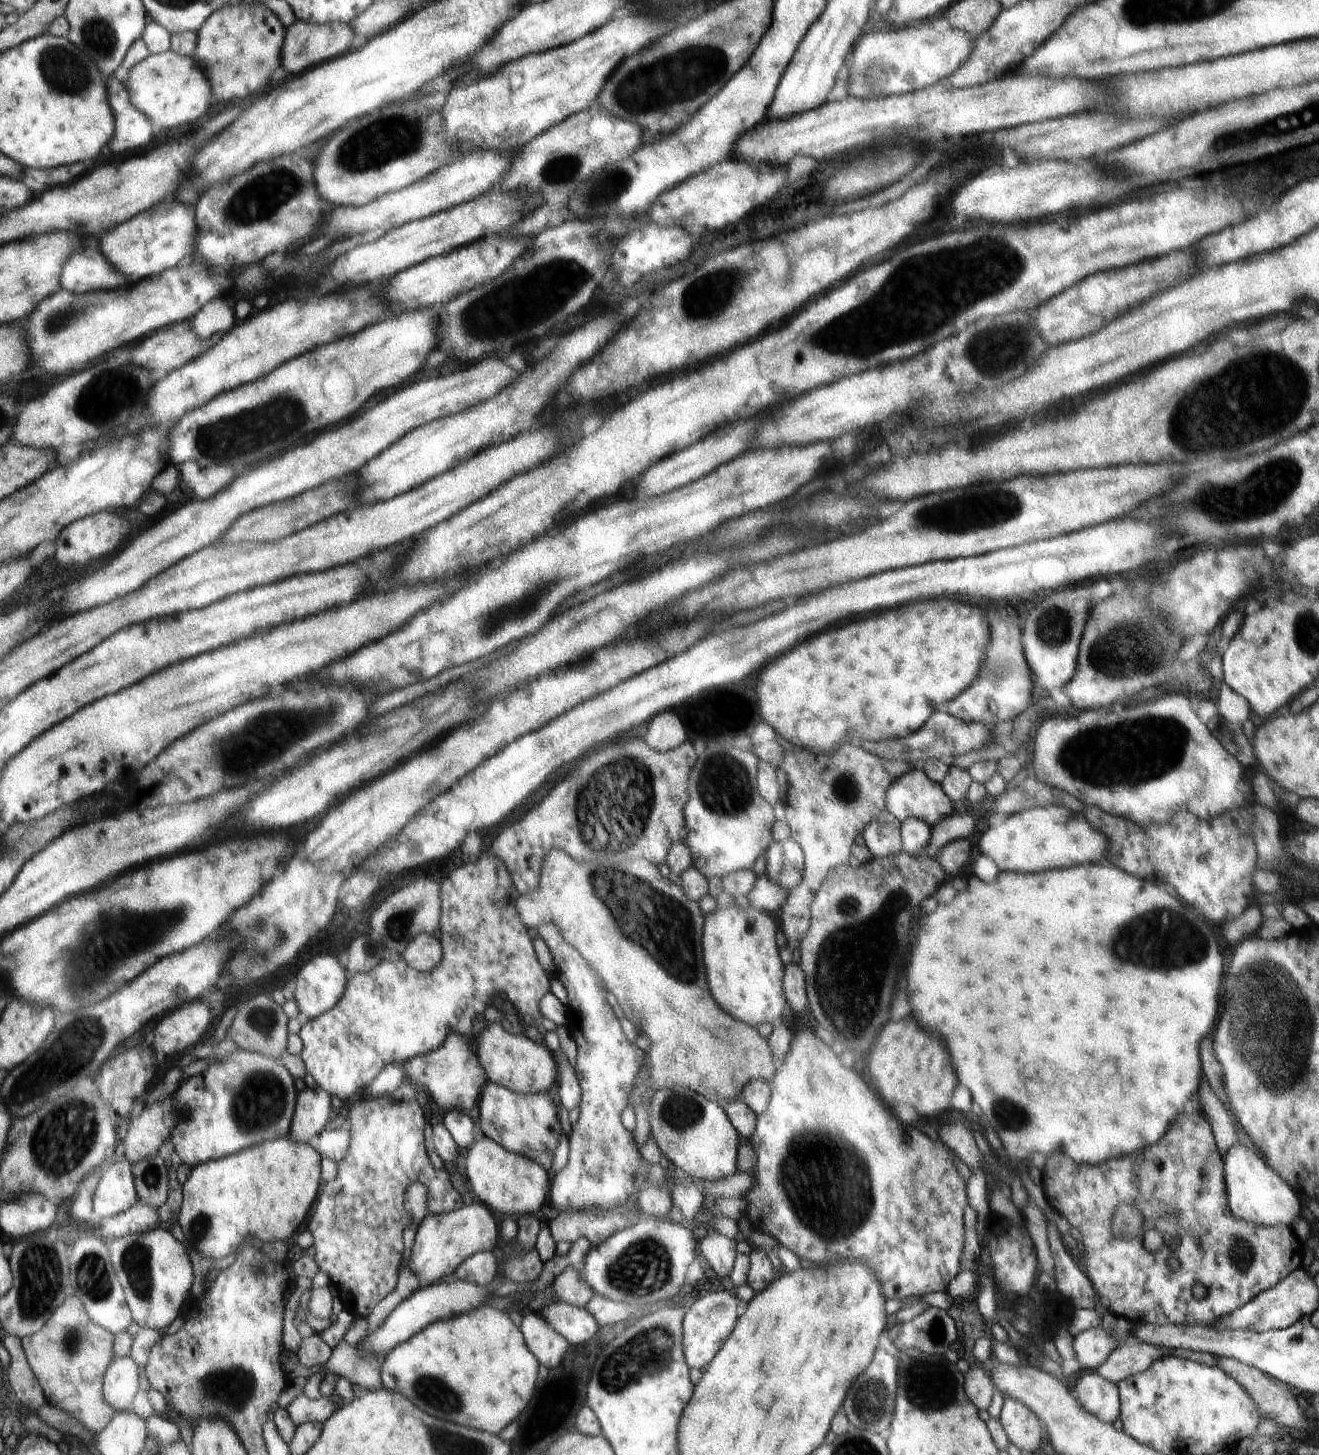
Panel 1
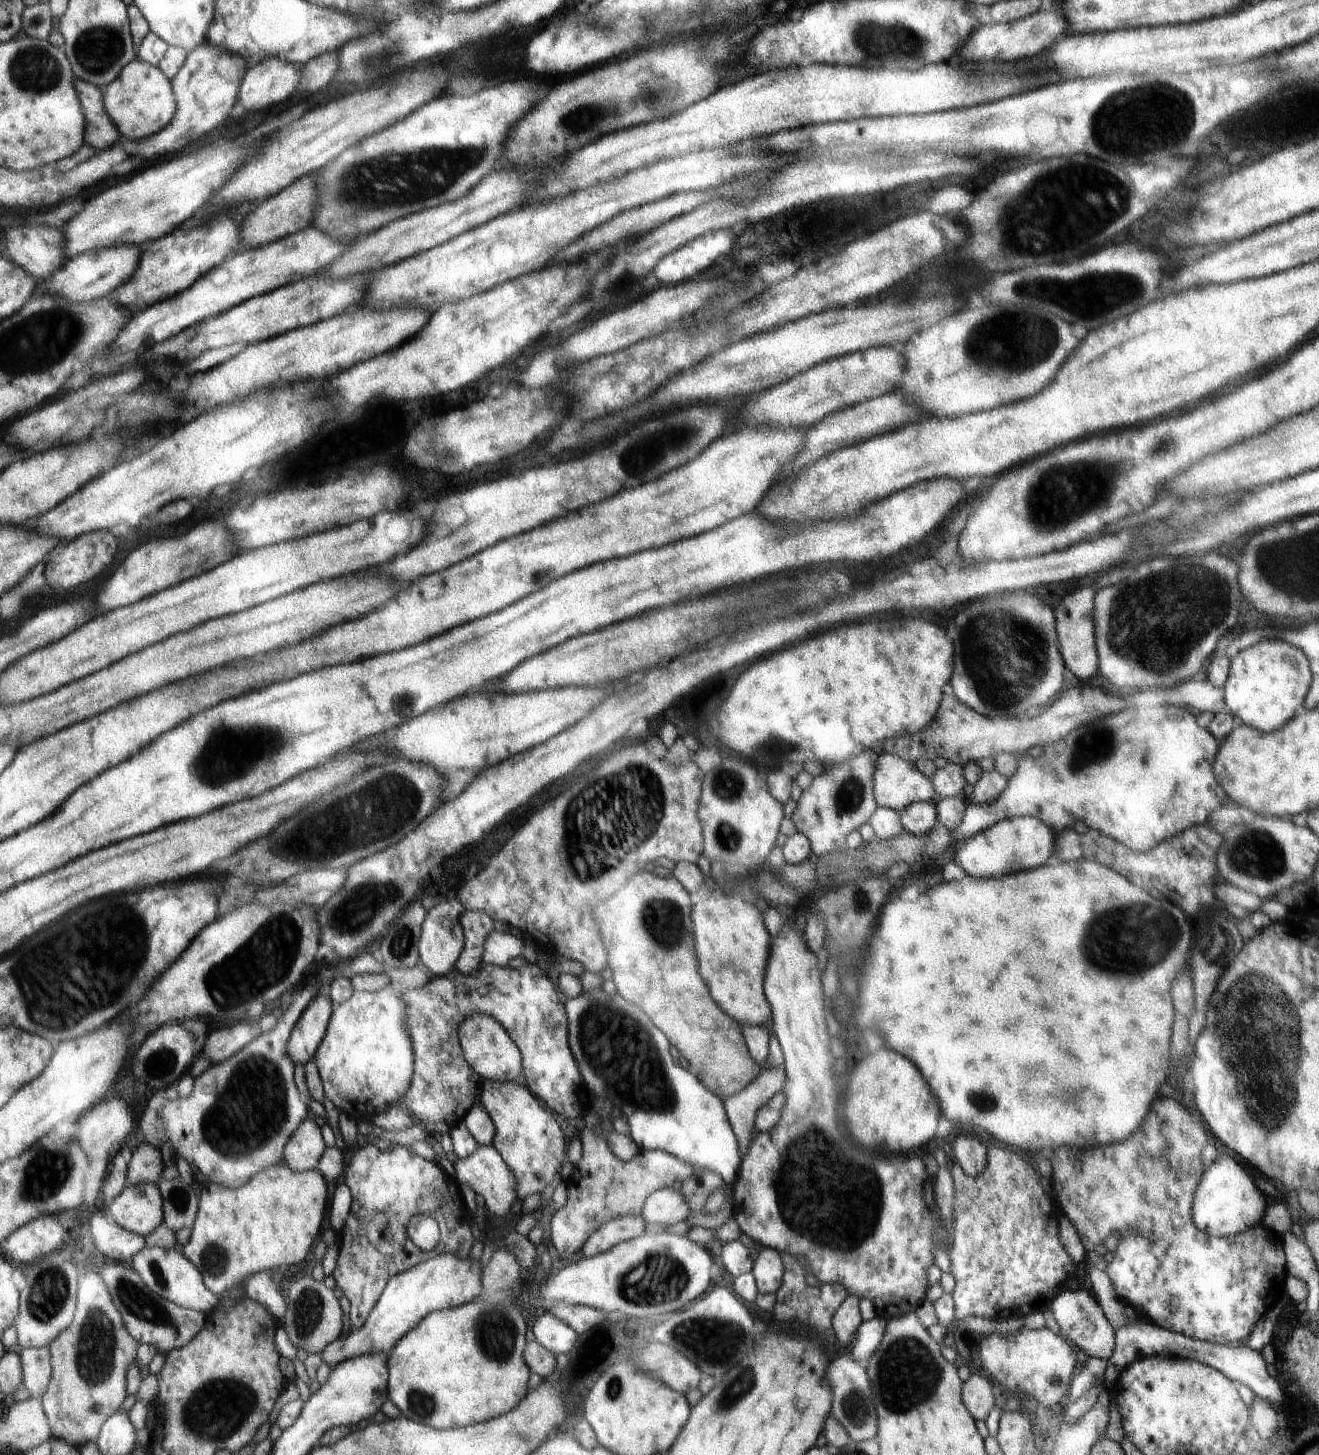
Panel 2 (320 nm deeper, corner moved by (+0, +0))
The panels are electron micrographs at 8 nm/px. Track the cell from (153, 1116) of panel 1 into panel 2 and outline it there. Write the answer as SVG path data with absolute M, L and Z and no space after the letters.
M153 1144L135 1147L129 1159L129 1182L132 1185L160 1184L164 1176L164 1158L162 1151Z

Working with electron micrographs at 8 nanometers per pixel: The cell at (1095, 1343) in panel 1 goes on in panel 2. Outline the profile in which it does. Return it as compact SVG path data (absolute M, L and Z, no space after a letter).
M1020 1329L1020 1334L1004 1335L988 1334L978 1342L978 1358L982 1368L993 1378L994 1382L1000 1384L1006 1394L1016 1396L1016 1392L1024 1392L1034 1396L1044 1406L1054 1406L1058 1402L1050 1402L1050 1398L1060 1398L1054 1392L1064 1392L1070 1384L1072 1368L1078 1362L1078 1354L1066 1344L1064 1338L1054 1336L1052 1330Z

